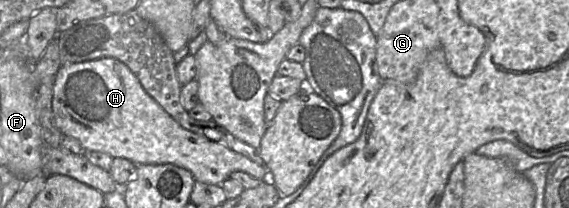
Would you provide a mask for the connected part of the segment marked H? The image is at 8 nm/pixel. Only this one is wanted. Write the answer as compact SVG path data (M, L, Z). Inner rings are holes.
M115 58L61 65L53 80L52 111L55 124L64 137L77 139L87 152L107 153L112 158L128 159L135 165L173 164L191 172L195 181L210 185L222 185L236 171L245 172L258 180L263 180L268 174L263 164L183 128L147 94L135 74Z

